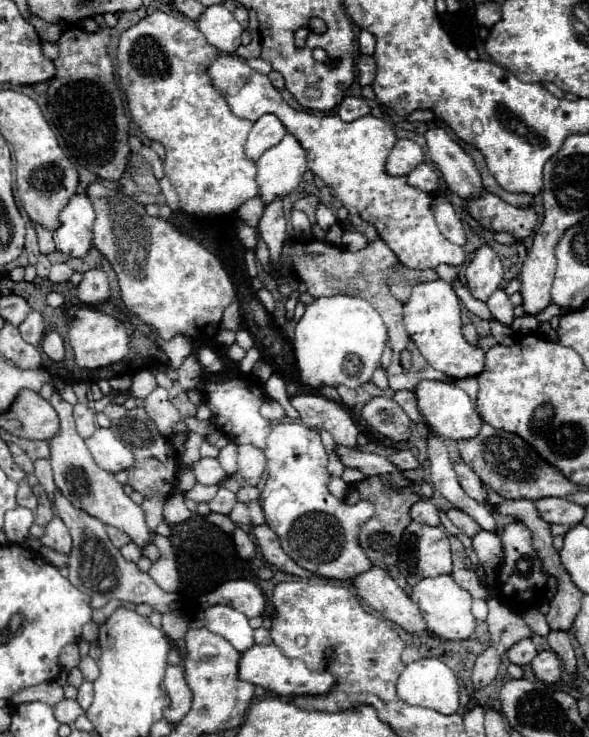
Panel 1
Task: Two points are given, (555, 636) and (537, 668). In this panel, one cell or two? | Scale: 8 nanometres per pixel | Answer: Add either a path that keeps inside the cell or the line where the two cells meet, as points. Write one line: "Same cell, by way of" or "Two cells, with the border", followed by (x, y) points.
Two cells, with the border (551, 650), (554, 651), (554, 653), (556, 653), (556, 655), (558, 655), (558, 657), (561, 659), (564, 675)

